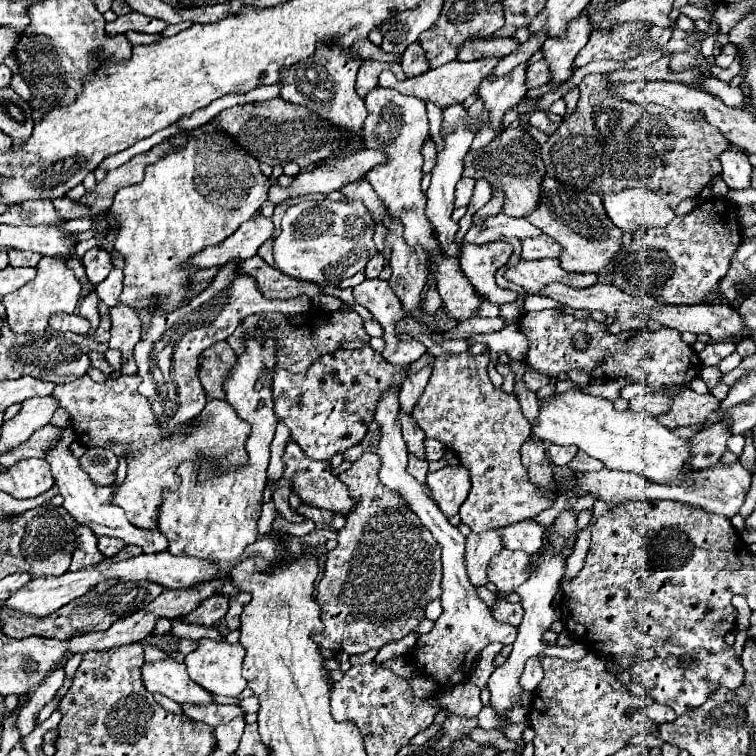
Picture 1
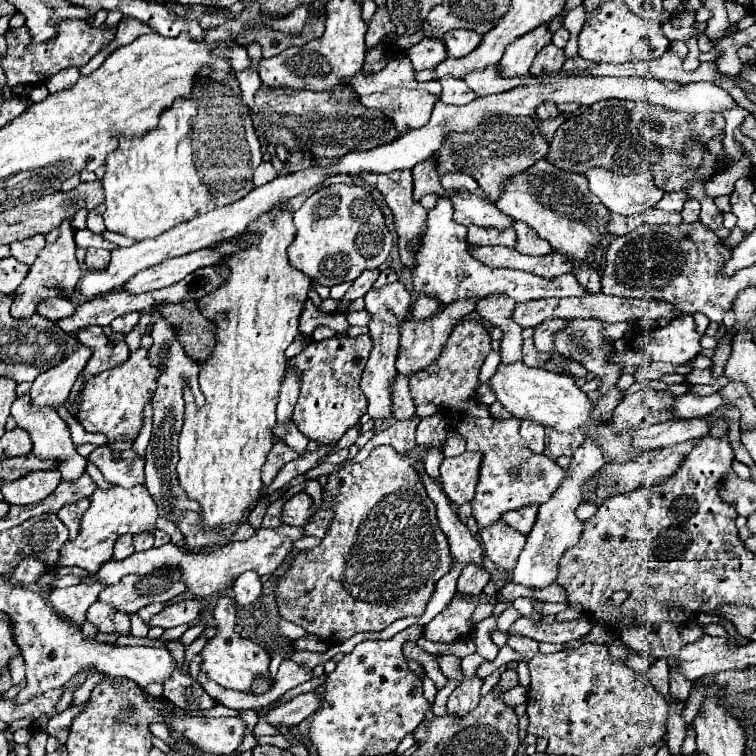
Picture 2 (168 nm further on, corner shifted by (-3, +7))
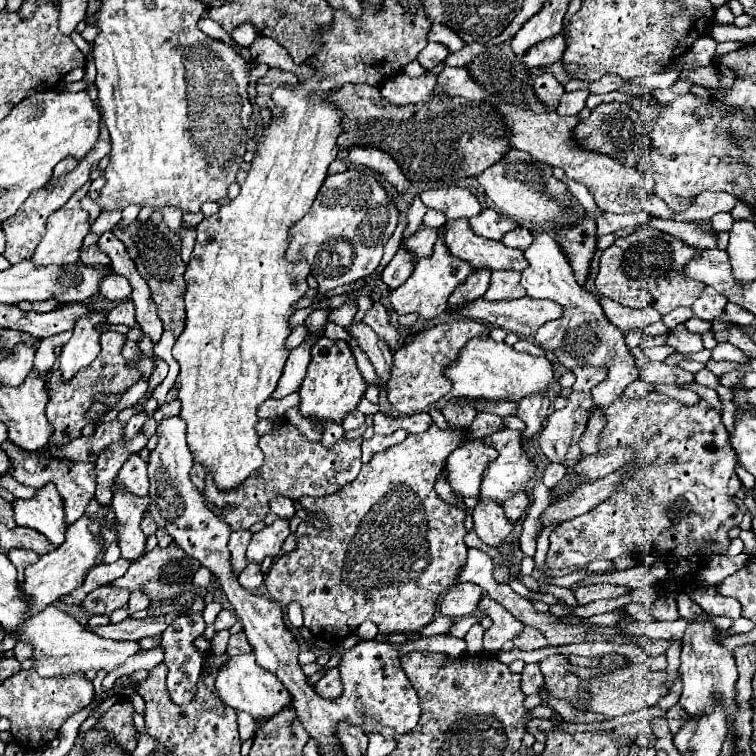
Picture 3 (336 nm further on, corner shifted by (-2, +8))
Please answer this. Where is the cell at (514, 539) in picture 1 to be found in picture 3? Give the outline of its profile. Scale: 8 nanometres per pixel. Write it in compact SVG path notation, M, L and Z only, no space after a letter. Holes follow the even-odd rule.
M515 493L513 497L509 497L509 501L503 503L507 519L517 523L521 519L521 515L527 511L527 505L529 505L529 499L527 499L525 493Z

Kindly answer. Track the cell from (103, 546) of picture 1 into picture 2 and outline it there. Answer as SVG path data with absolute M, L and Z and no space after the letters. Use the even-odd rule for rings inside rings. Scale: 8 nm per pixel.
M124 534L122 538L118 538L118 542L114 542L114 558L116 560L122 560L122 558L130 556L132 552L134 552L134 546L132 546L130 534Z

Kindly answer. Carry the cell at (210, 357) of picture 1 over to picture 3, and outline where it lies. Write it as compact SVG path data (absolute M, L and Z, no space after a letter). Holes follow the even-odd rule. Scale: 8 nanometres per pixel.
M135 219L129 227L117 225L113 229L113 233L125 245L125 249L127 249L129 257L133 259L141 277L145 277L145 281L149 283L151 299L157 305L157 313L163 321L163 327L173 329L173 333L179 335L185 327L185 305L183 305L185 263L181 259L181 237L175 231L171 231L165 223L153 225L151 219L147 219L147 221Z

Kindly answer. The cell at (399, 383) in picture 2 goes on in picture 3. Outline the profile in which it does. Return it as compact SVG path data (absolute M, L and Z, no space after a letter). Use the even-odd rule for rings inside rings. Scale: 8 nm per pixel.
M351 323L347 327L349 335L353 335L357 339L357 345L361 347L361 351L371 359L379 379L381 379L381 385L385 385L385 381L389 379L389 371L391 371L391 363L393 363L393 355L387 347L385 341L381 341L373 329L369 325L363 325L363 323Z

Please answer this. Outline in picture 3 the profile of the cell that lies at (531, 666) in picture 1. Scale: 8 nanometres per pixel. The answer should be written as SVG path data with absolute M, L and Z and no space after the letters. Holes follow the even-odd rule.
M489 595L481 597L477 609L479 609L479 613L487 615L493 621L491 631L485 631L485 635L483 635L483 647L489 653L499 651L505 641L511 641L513 637L517 637L525 627L505 607L497 605L497 601L493 601Z

